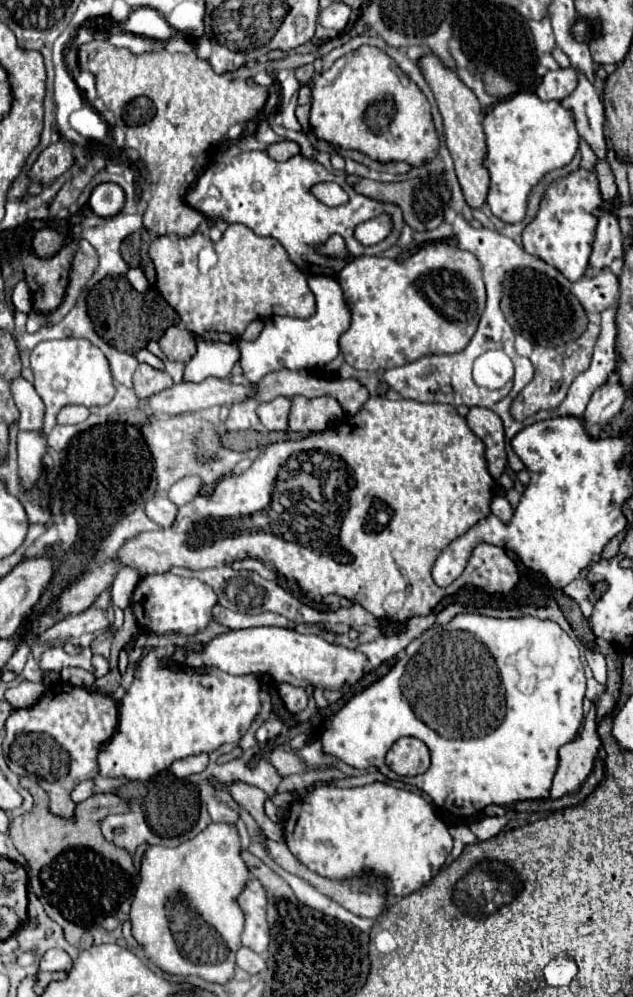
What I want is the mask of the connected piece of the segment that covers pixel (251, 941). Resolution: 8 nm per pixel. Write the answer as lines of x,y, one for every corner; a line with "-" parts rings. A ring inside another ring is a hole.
252,878
244,892
238,898
238,904
242,906
246,914
246,926
242,932
242,944
258,954
264,954
270,944
270,926
266,920
266,892
262,884

